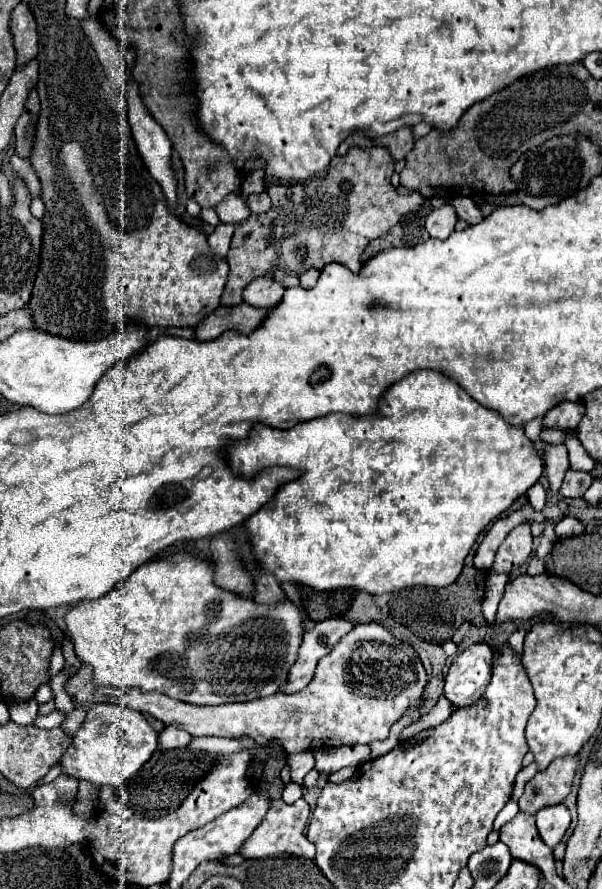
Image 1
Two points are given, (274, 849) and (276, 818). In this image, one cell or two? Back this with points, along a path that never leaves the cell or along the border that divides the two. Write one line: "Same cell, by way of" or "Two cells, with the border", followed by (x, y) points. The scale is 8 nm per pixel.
Same cell, by way of (267, 846)

